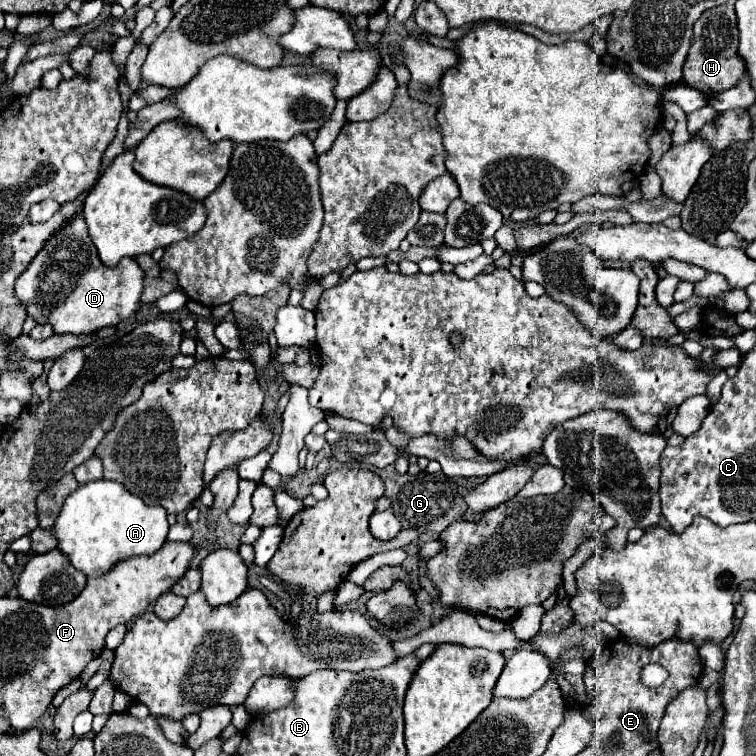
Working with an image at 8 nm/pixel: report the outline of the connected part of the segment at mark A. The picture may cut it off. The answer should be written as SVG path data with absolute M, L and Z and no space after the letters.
M91 481L79 485L61 509L59 519L53 525L59 549L71 559L73 567L87 577L101 577L113 565L133 555L151 555L167 541L167 513L157 505L145 505L137 495L131 495L117 481Z

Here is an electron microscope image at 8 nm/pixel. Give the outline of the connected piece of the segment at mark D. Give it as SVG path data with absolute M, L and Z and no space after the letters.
M77 215L45 243L29 267L17 277L15 291L37 323L51 323L59 335L81 335L115 327L141 309L143 269L131 257L121 259L115 267L103 265L87 235L83 215Z

